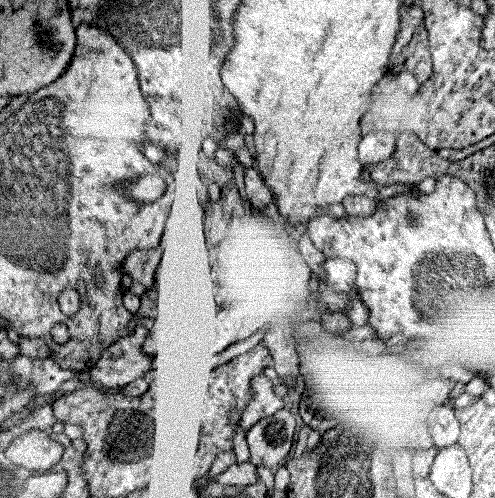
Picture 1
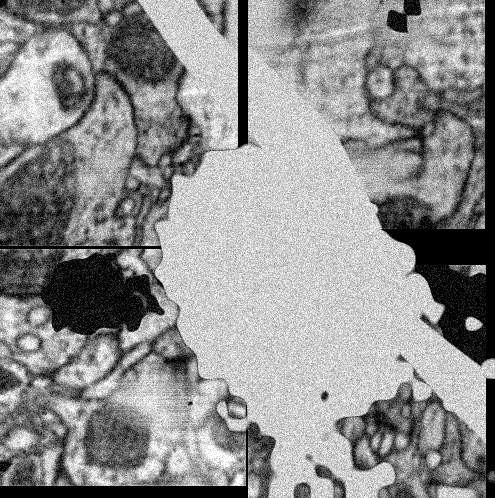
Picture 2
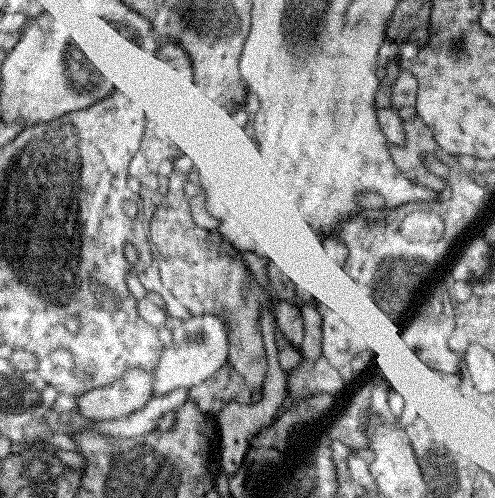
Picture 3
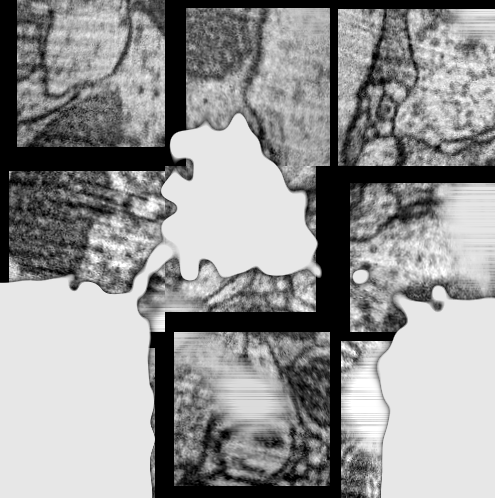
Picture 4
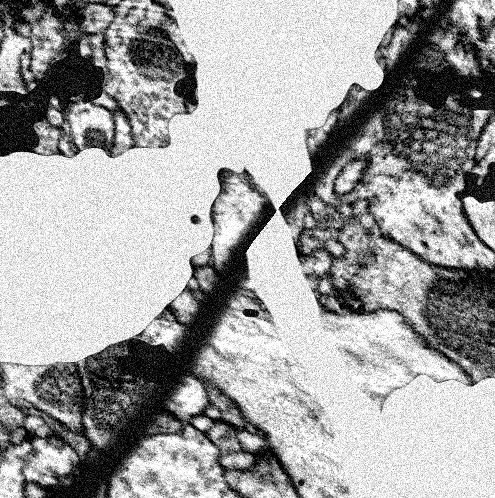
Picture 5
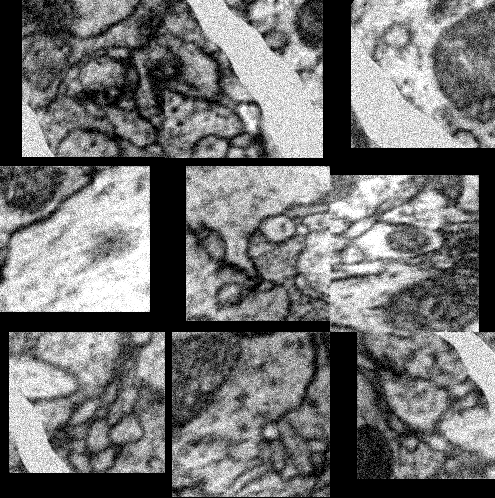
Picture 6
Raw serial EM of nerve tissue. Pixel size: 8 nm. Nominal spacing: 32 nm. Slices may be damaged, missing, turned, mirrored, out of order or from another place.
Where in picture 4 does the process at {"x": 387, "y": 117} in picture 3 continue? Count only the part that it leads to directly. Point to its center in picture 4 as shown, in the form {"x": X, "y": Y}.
{"x": 376, "y": 157}

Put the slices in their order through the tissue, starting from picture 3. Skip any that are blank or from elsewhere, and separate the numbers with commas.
3, 2, 6, 1, 5, 4

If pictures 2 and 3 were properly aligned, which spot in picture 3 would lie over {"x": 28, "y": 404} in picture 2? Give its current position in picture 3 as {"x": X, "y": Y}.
{"x": 47, "y": 427}

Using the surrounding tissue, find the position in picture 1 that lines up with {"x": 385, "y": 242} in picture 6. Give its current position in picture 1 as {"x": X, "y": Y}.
{"x": 267, "y": 444}

